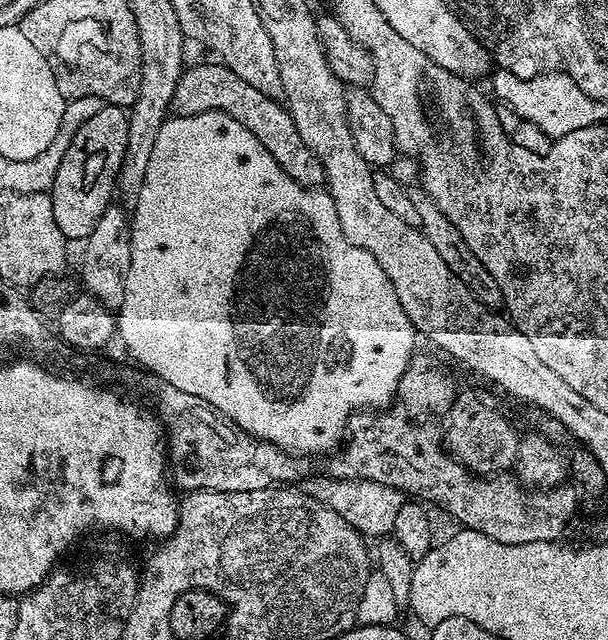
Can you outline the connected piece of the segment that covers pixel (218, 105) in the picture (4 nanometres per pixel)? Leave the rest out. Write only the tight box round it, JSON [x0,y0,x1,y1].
[171,61,324,188]

